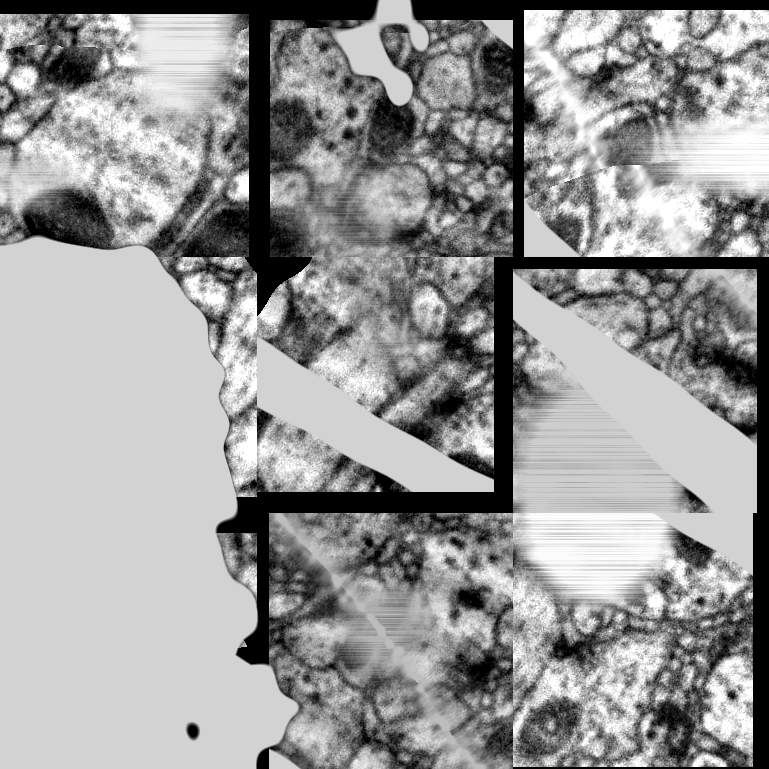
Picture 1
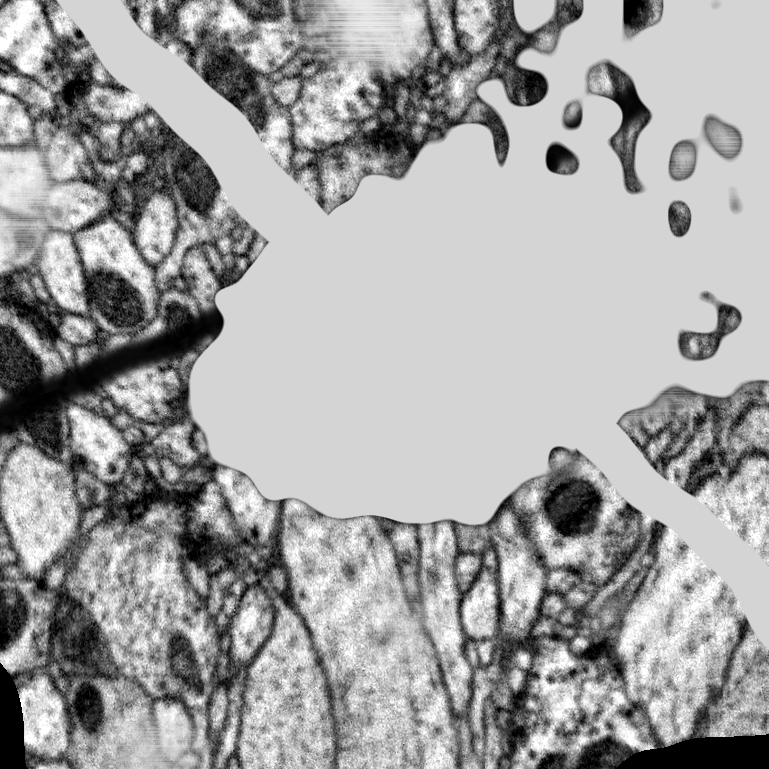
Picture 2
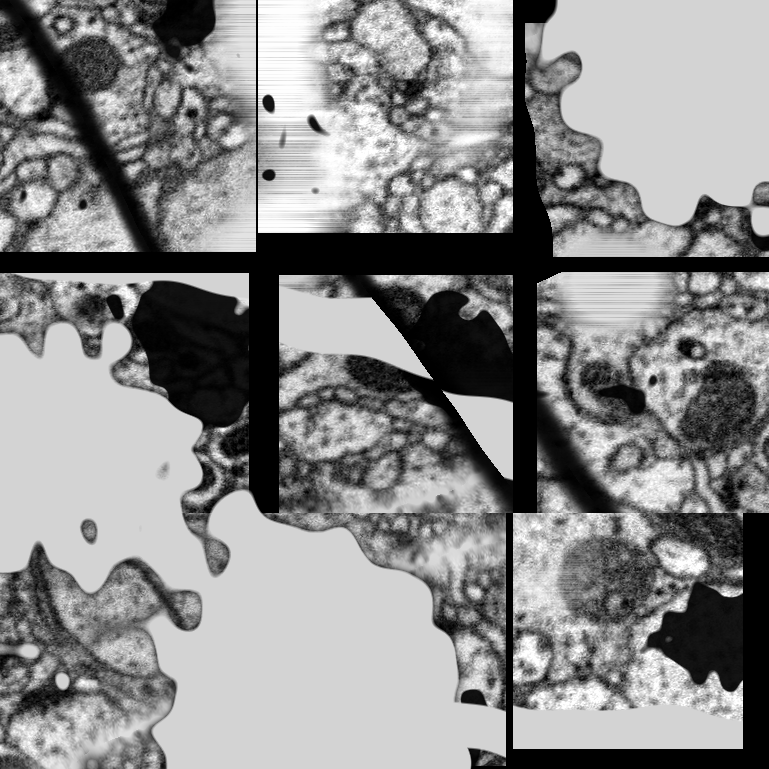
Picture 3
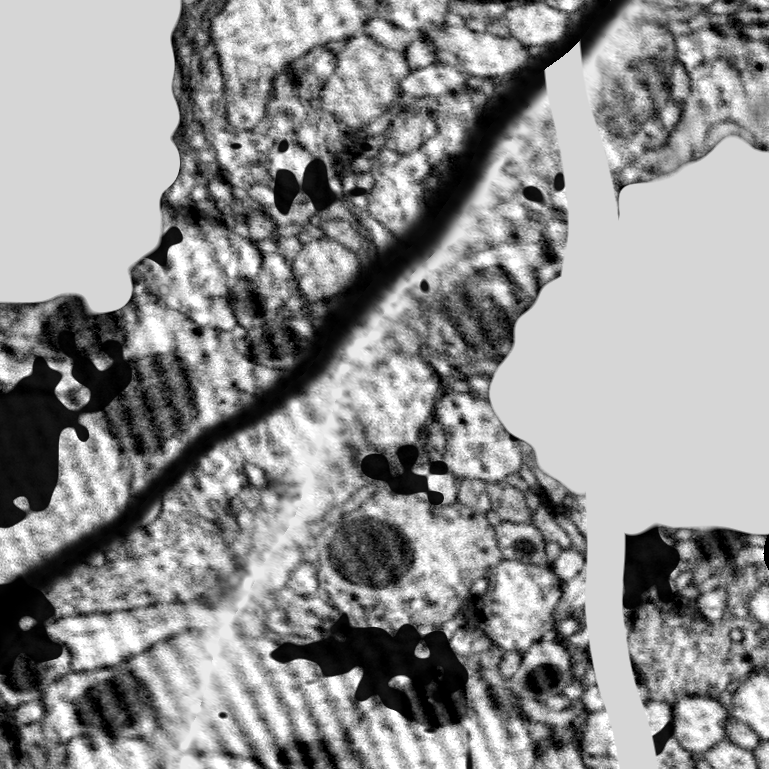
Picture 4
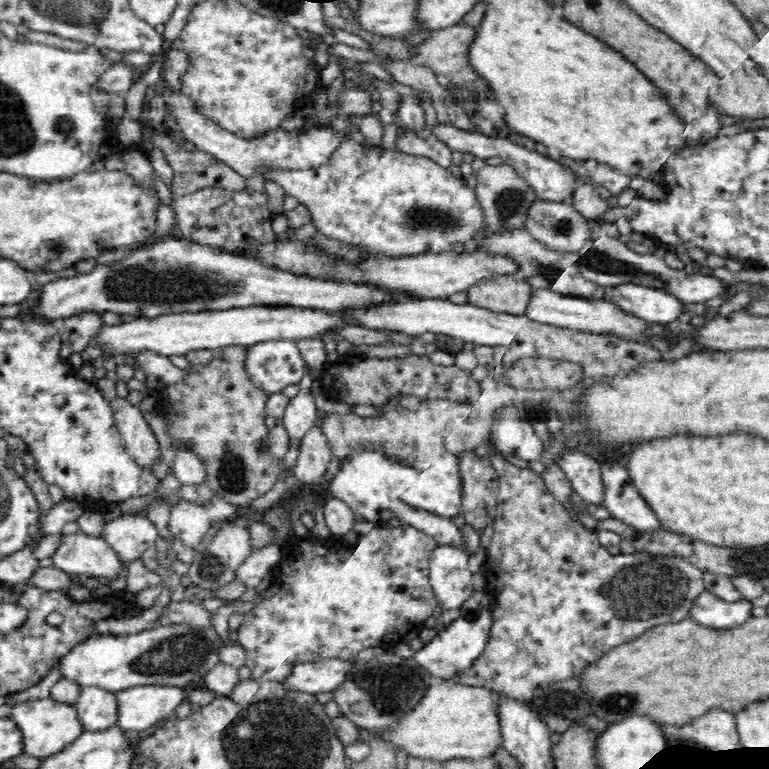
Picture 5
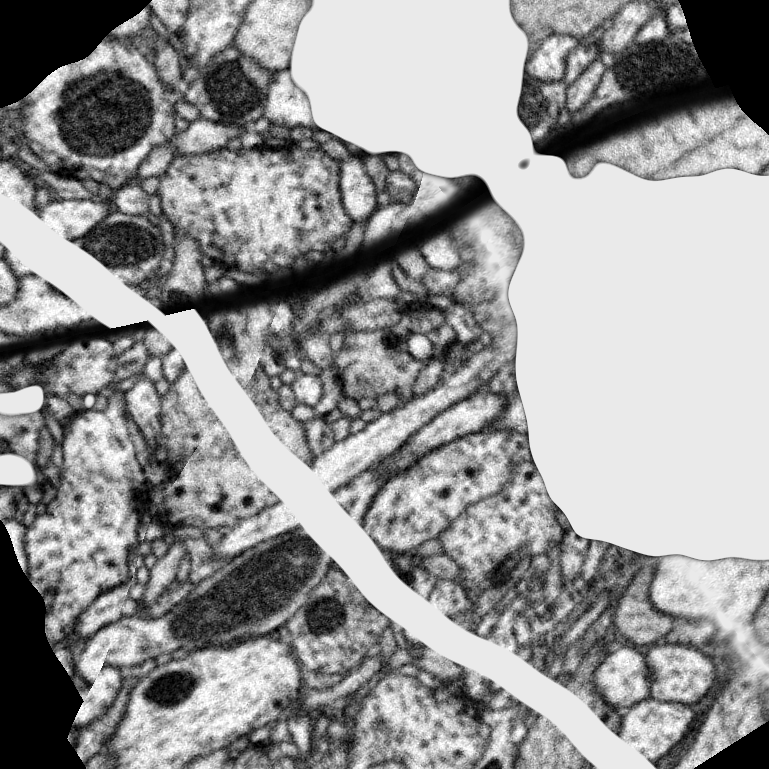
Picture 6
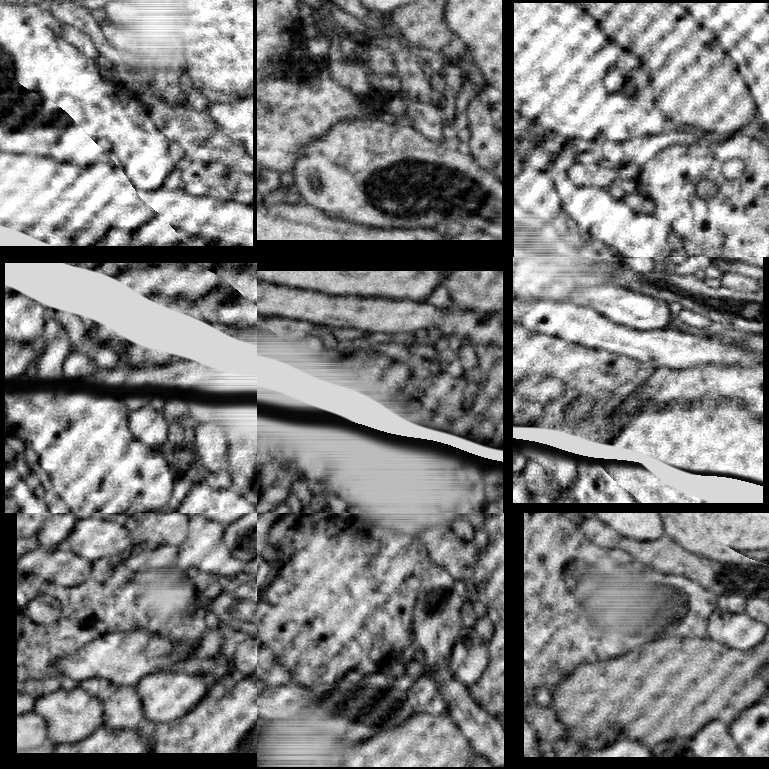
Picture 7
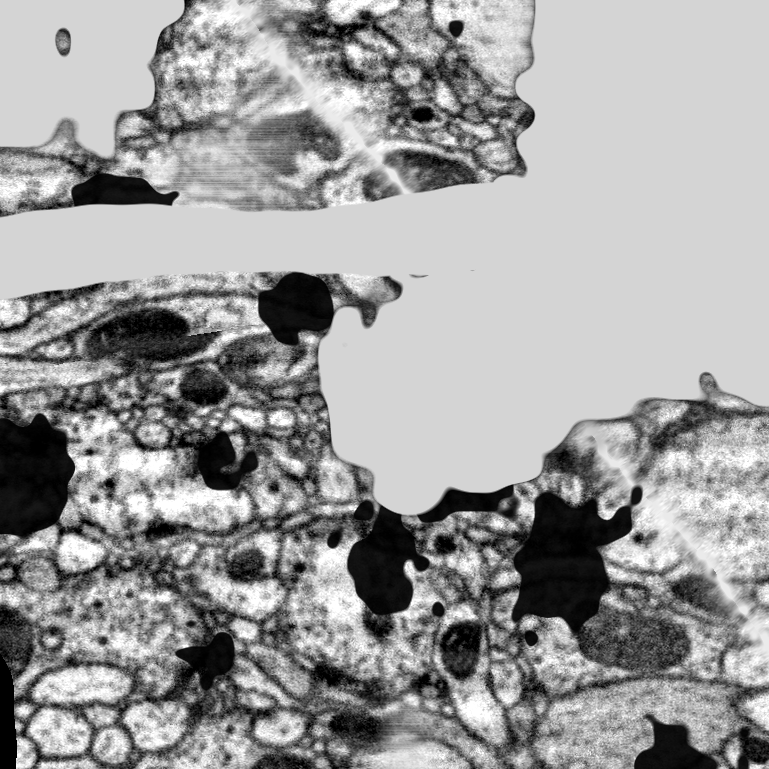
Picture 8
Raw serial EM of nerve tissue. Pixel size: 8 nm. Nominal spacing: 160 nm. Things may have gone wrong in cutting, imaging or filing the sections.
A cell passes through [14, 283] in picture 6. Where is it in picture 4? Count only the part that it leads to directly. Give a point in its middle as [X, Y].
[731, 763]

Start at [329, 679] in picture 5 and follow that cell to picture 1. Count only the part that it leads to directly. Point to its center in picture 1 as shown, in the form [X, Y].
[428, 313]

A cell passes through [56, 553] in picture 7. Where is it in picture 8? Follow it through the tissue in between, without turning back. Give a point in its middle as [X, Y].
[40, 574]

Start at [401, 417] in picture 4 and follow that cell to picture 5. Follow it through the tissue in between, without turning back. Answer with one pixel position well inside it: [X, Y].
[380, 489]

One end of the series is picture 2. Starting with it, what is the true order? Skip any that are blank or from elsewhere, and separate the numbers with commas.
2, 6, 5, 7, 8, 1, 3, 4

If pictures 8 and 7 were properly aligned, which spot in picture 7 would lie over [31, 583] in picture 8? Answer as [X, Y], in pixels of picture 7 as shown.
[28, 568]

